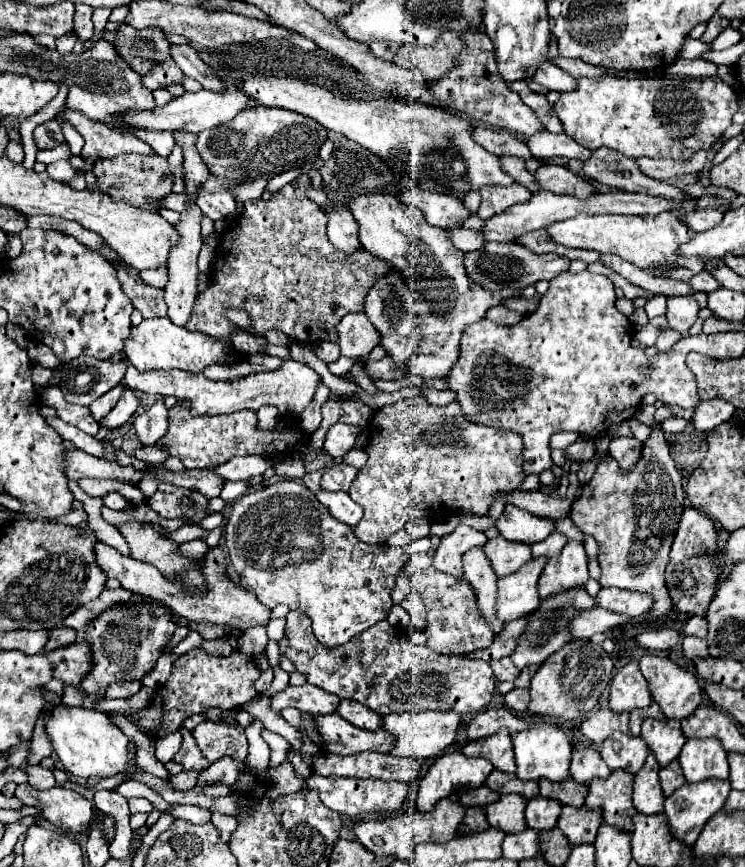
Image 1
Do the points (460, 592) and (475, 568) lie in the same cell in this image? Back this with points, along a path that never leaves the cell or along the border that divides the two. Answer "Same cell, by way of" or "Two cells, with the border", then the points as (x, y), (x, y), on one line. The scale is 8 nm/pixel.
Two cells, with the border (463, 579), (466, 579), (466, 582), (469, 582), (471, 587), (474, 588), (478, 601), (478, 610), (486, 618), (487, 622)

